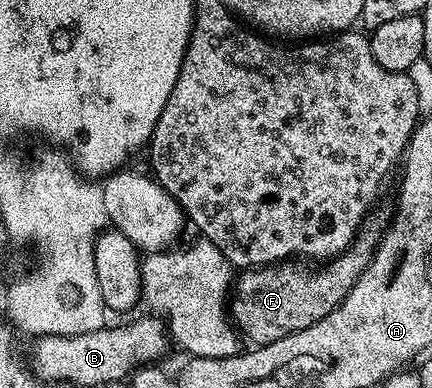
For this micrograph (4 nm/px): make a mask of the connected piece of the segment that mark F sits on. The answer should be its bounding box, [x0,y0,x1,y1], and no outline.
[227,222,382,345]

